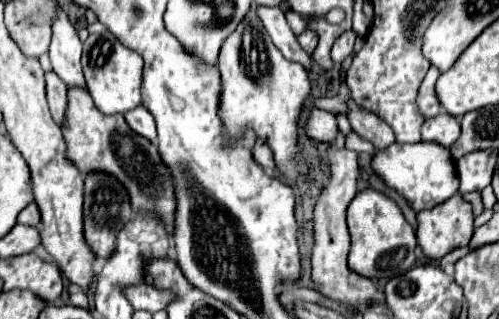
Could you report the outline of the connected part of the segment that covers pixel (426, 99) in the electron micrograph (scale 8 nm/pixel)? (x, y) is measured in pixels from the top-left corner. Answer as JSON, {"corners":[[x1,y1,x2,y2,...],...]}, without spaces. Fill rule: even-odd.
{"corners":[[430,67,426,77,424,77,424,81,422,81,422,85,420,85,420,91,418,91,418,97,416,97,416,105,418,105,420,115,424,115,424,119,436,117,440,113,440,103,436,99,436,91,434,91,434,85,436,85,438,77,440,77,440,71]]}

